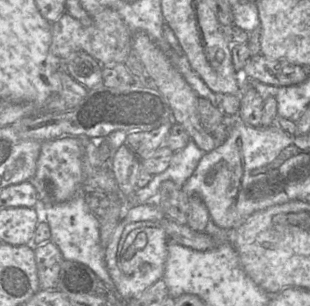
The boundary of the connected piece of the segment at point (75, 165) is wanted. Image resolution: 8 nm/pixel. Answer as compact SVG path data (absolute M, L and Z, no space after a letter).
M64 136L42 142L35 175L29 182L35 187L38 199L45 205L65 202L82 190L83 146L75 136Z

